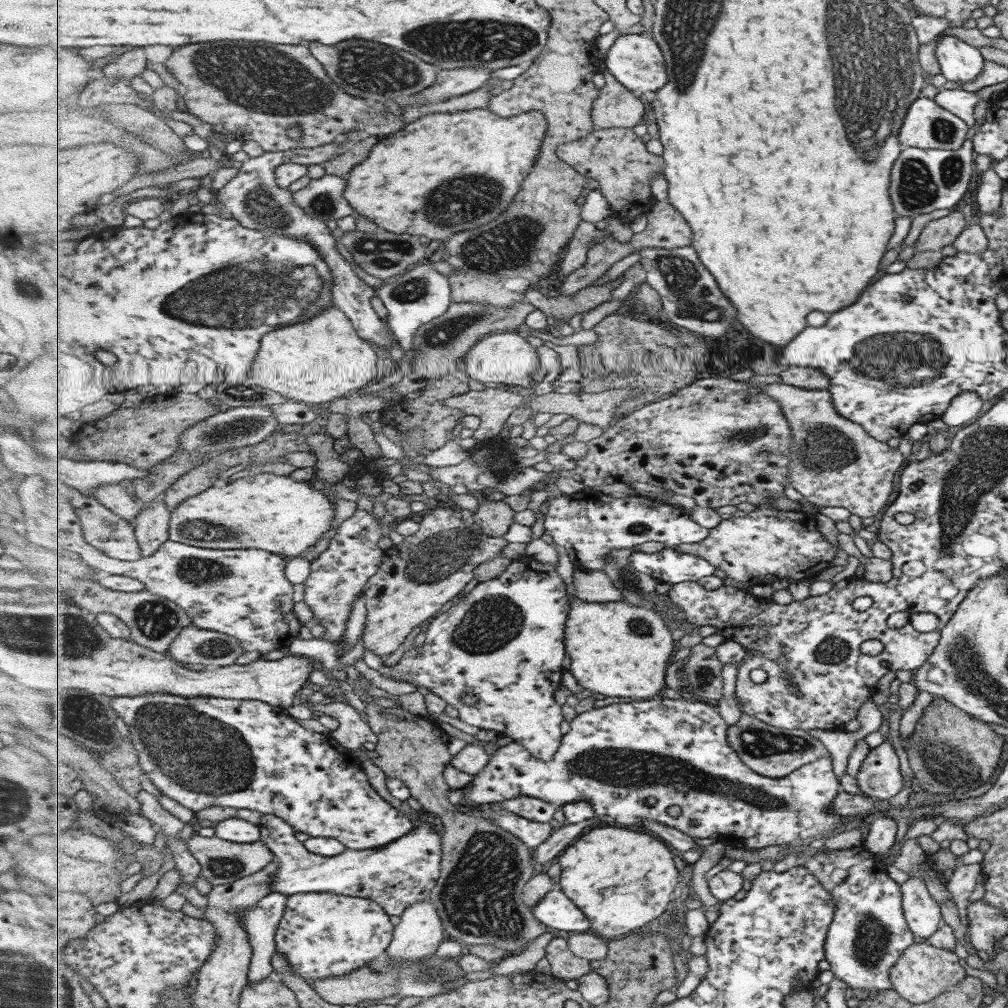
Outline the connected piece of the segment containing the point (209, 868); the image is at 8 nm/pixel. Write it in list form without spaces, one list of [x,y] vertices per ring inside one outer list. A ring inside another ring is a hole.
[[[194,833],[187,841],[187,846],[189,846],[191,854],[199,859],[204,879],[212,887],[232,884],[236,880],[261,872],[269,863],[276,859],[276,855],[262,841],[253,842],[253,844],[243,844],[229,842],[215,835],[211,838],[205,838],[205,836],[199,836]]]

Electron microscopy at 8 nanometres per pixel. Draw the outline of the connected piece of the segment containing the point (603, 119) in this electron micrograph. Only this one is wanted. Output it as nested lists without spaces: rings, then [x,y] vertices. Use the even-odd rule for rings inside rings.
[[[606,69],[605,86],[600,89],[594,104],[594,122],[597,128],[635,128],[649,116],[649,108],[637,94],[629,90]]]

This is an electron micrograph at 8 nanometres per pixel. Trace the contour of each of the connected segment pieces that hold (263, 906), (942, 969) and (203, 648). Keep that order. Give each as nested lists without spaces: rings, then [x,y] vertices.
[[[273,892],[242,914],[242,923],[249,933],[251,945],[255,948],[255,956],[250,964],[250,982],[259,982],[274,973],[272,960],[276,954],[276,932],[285,912],[287,899],[287,894]]]
[[[923,940],[917,941],[899,955],[899,958],[890,966],[888,979],[891,988],[907,1002],[921,1004],[930,1001],[942,992],[948,991],[957,982],[965,977],[965,969],[952,951],[930,946]]]
[[[194,625],[186,628],[171,643],[167,653],[182,663],[218,668],[235,665],[244,648],[237,638]]]

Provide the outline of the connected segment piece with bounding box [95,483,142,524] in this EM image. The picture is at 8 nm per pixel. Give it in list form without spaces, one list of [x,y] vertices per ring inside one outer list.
[[[121,484],[105,485],[99,487],[95,492],[95,497],[105,506],[110,507],[121,518],[126,518],[129,522],[135,524],[136,518],[142,511],[141,505],[135,502],[131,494],[127,495],[127,489],[123,490]]]

